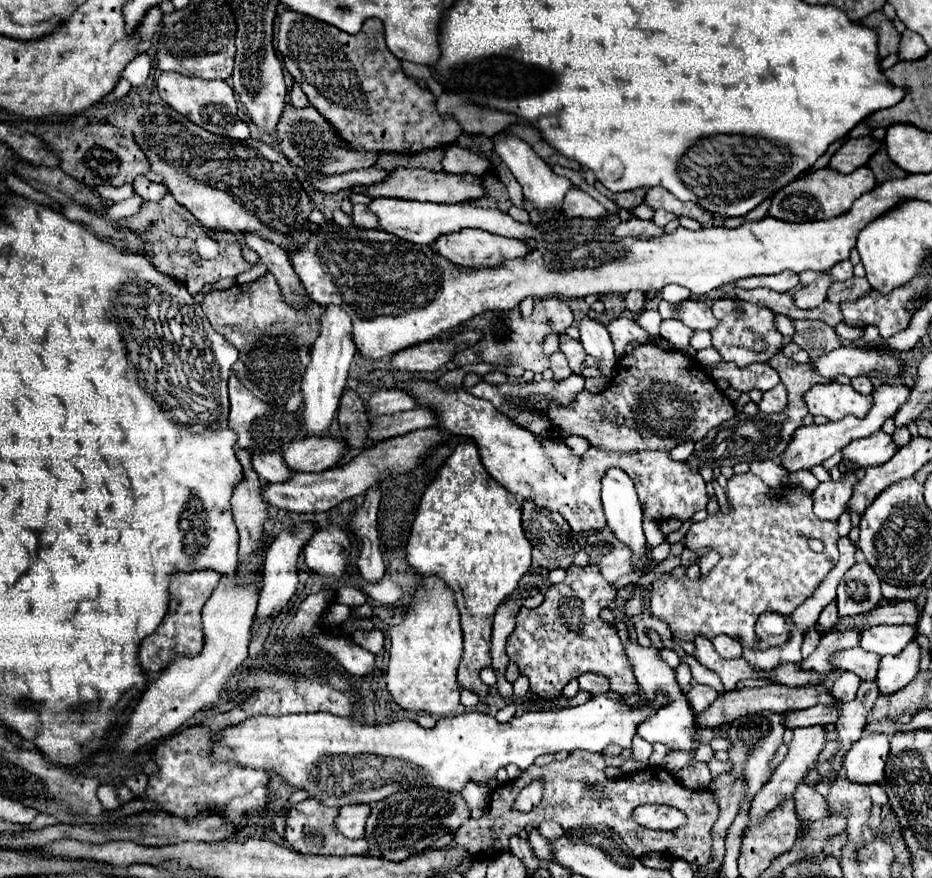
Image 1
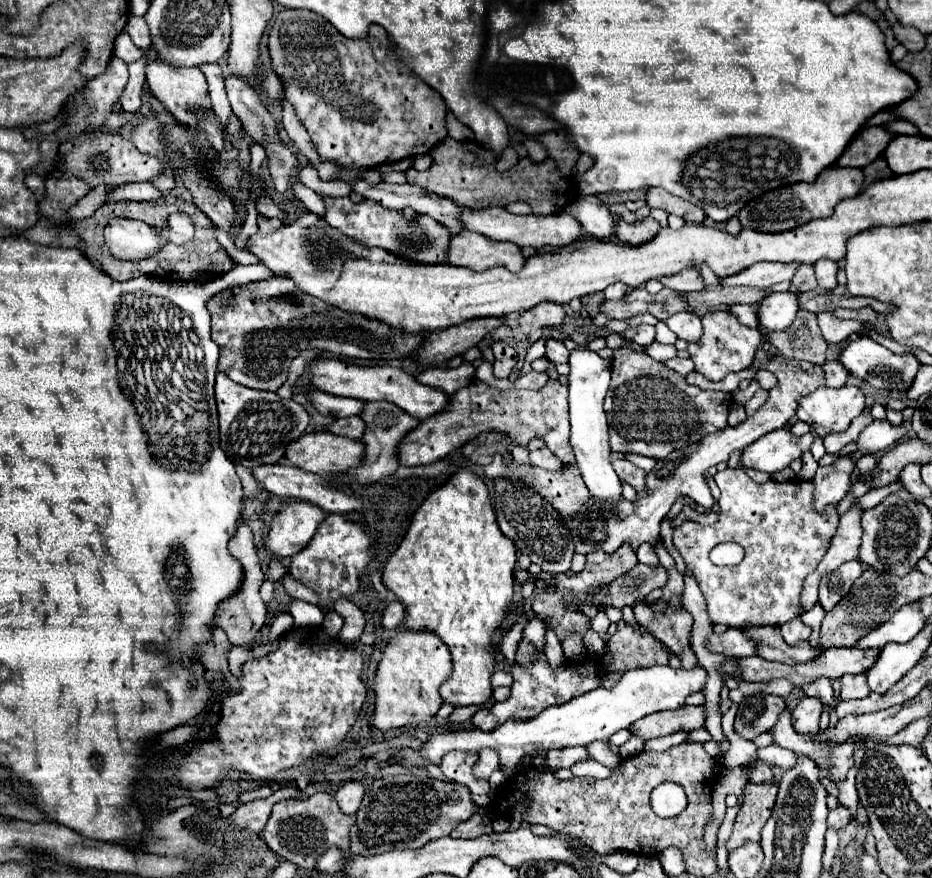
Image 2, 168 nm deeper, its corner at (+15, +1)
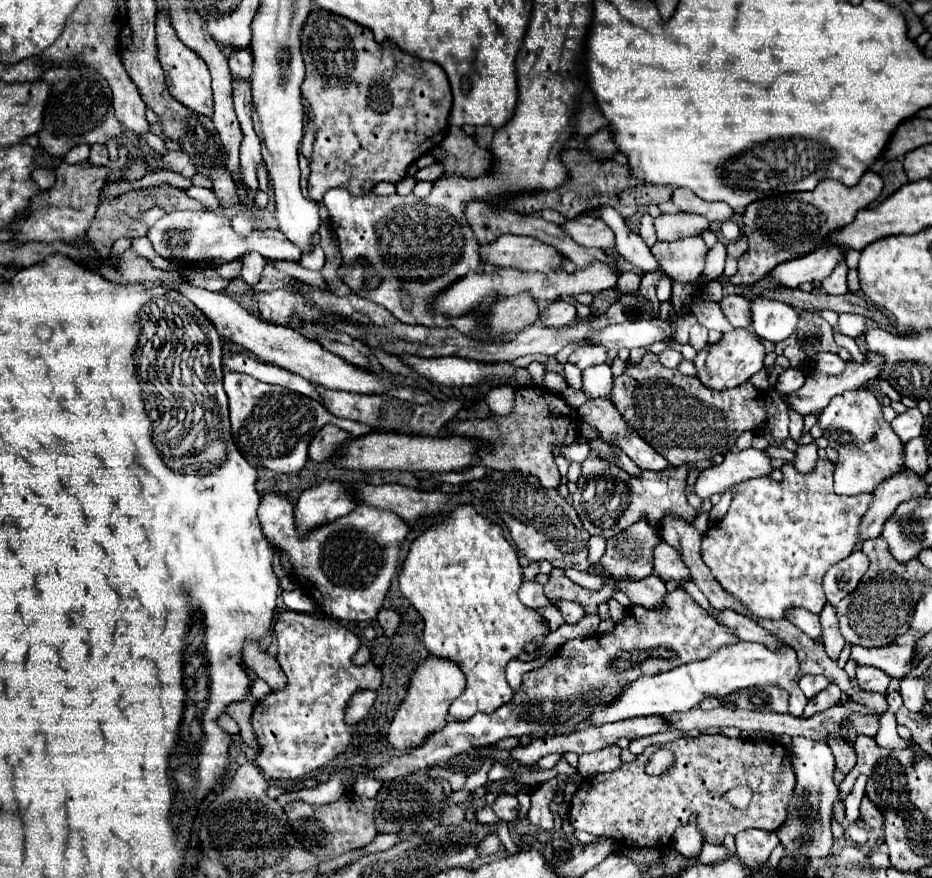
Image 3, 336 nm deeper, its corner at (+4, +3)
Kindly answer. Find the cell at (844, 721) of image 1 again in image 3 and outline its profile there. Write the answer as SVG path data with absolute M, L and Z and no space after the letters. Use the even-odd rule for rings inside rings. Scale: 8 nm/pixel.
M857 667L857 683L863 691L881 691L885 693L891 677L875 667Z

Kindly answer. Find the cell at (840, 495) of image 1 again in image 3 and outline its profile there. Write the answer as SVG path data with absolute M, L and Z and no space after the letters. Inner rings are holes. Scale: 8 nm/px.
M869 389L847 391L833 397L829 405L819 413L817 425L823 437L839 453L835 463L835 493L837 495L861 495L871 493L875 485L891 477L903 467L903 443L895 437L891 425L883 419L881 403Z

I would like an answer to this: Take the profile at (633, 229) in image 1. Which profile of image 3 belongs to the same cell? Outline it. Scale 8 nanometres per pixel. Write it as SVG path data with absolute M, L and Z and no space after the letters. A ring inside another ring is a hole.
M675 213L675 215L659 215L655 219L657 225L657 239L659 241L677 241L691 235L701 235L709 221L701 215L691 213Z

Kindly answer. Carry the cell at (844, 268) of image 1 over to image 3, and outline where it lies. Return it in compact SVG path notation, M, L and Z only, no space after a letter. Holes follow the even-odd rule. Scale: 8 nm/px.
M841 261L839 267L833 269L831 277L825 277L825 279L821 281L823 291L825 291L825 293L833 293L833 295L845 293L845 291L847 291L847 271L849 271L849 269L847 269L845 261Z

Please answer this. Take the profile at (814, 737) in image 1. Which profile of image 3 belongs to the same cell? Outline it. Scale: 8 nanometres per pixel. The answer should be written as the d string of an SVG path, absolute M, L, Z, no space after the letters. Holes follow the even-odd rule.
M831 683L831 685L827 687L827 691L817 693L815 697L811 697L811 699L809 699L809 703L807 703L807 707L805 707L803 717L811 717L811 715L815 715L815 713L821 713L821 711L825 711L825 709L829 709L829 707L837 705L837 703L839 703L839 699L841 699L841 691L839 691L839 687L837 687L837 685L833 685L833 683Z

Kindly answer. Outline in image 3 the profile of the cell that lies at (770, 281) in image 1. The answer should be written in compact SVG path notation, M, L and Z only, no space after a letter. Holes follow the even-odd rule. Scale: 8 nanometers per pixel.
M819 247L803 257L785 261L769 271L769 279L781 287L799 287L805 281L823 281L839 261L843 261L845 249L841 247Z

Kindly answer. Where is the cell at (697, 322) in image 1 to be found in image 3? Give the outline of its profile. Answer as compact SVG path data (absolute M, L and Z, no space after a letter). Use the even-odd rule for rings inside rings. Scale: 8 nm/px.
M693 325L689 331L689 343L693 345L695 351L701 351L707 345L707 329L703 325Z

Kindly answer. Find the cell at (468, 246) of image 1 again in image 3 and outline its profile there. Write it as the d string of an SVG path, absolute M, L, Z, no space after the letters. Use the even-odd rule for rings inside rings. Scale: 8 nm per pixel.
M501 235L493 243L479 245L481 263L493 267L517 267L521 271L551 271L561 267L561 253L535 237Z

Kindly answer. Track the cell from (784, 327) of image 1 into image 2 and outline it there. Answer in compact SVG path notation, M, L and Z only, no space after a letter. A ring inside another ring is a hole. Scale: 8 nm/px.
M732 305L728 311L732 311L732 315L736 315L736 319L740 319L740 323L744 323L746 327L758 327L754 307L750 307L750 305Z

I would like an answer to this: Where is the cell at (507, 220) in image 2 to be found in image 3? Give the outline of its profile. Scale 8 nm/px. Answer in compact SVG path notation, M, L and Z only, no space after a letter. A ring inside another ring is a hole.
M583 213L575 219L567 219L563 225L563 231L581 247L597 247L605 253L615 251L615 237L611 229L597 217L591 217L589 213Z

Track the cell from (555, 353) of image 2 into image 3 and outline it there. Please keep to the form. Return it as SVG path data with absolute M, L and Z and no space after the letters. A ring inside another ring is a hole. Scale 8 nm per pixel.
M601 345L595 347L577 347L571 355L569 355L569 363L577 365L579 369L587 369L591 365L603 363L607 359L607 349Z

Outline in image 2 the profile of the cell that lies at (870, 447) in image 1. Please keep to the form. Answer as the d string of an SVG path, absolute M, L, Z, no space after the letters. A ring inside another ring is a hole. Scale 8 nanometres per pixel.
M876 419L860 433L860 439L856 441L856 445L858 449L868 449L870 453L886 451L892 445L896 445L904 435L906 435L904 425L892 425L888 419Z

